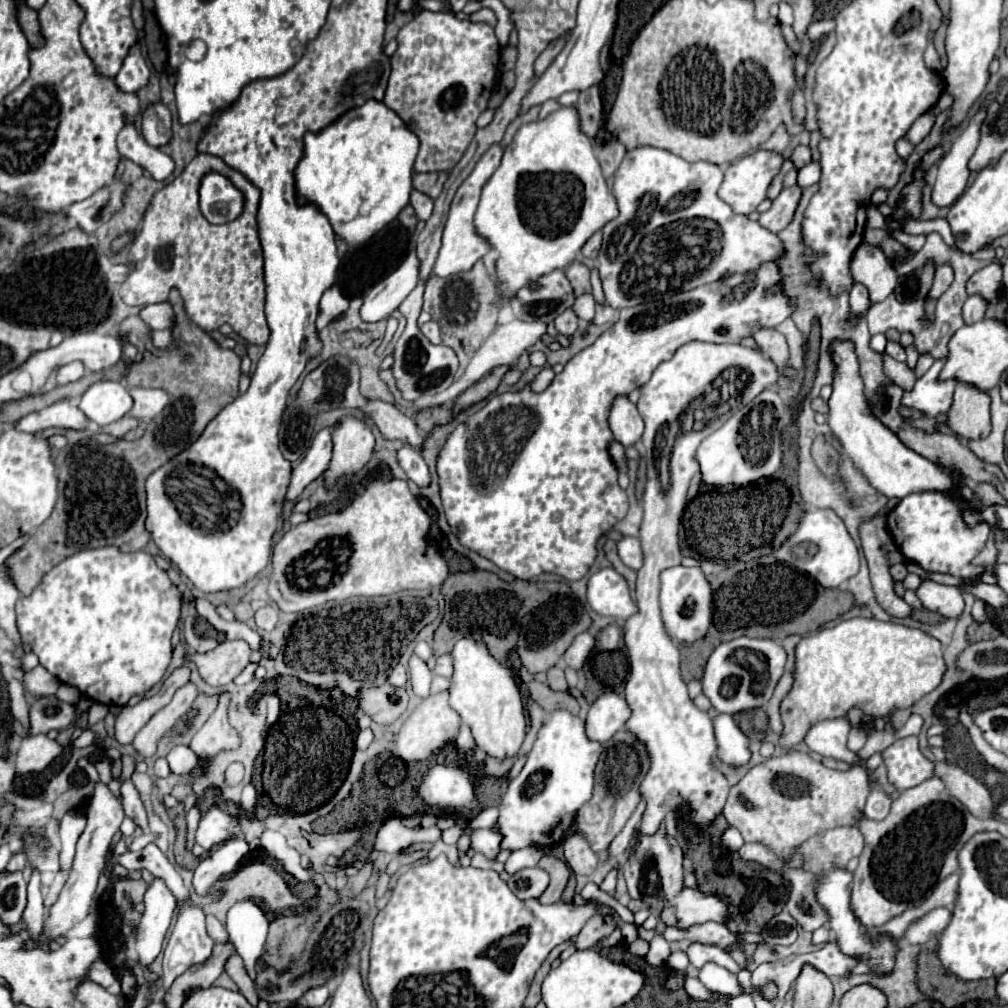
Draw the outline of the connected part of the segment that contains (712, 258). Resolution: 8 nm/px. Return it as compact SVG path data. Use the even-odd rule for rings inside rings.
M649 145L627 151L613 183L619 217L603 227L603 245L597 257L607 305L613 309L635 307L665 293L691 291L731 273L751 271L759 263L777 261L779 237L759 227L757 221L733 213L717 195L721 183L723 169L709 161L689 163L667 149ZM677 195L687 197L691 205L667 213L667 201Z

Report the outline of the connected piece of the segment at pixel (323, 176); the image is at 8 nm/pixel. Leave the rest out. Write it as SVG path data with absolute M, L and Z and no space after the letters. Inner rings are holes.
M369 99L337 123L303 137L303 157L293 171L297 205L315 205L329 219L339 239L347 245L363 245L399 215L409 203L413 187L431 199L441 193L449 173L433 171L413 175L417 149L419 139L403 127L403 121L383 103Z

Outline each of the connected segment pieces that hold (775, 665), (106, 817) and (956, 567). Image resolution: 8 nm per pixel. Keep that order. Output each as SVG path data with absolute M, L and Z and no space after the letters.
M739 637L721 643L709 657L703 675L703 693L719 713L739 713L745 709L757 709L773 695L777 681L783 675L787 651L773 639Z
M91 771L91 779L97 781L97 787L95 787L95 795L91 797L91 801L87 805L87 827L79 837L71 875L69 875L69 879L67 879L67 883L65 883L61 895L59 895L57 903L49 909L49 915L47 915L45 923L43 923L43 935L49 941L65 935L77 921L81 921L89 913L91 899L93 899L95 889L97 889L97 879L99 879L99 875L101 875L101 871L105 869L105 863L107 863L111 839L119 831L121 821L125 817L121 801L109 791L107 785L101 785L99 775L95 771Z
M948 469L948 472L956 483L962 482L960 489L925 491L925 493L911 493L903 497L899 505L891 509L891 513L887 515L887 531L893 543L897 545L897 549L905 555L905 559L919 563L927 571L939 571L959 579L967 579L985 571L985 567L971 567L971 559L983 549L991 533L991 525L981 521L975 527L969 527L963 521L963 513L967 509L981 511L983 501L977 497L971 483L967 483L956 470Z

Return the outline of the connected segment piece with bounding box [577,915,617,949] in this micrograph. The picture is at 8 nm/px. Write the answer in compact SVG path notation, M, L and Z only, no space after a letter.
M593 915L581 929L581 933L577 935L577 949L589 949L593 947L603 935L609 935L617 925L615 923L605 923L603 929L603 917L601 915Z

